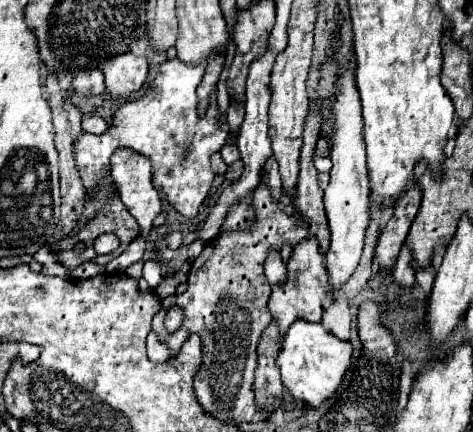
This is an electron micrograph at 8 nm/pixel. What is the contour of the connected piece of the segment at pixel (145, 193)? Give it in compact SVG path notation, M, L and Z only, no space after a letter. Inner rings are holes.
M117 150L113 156L111 178L117 186L121 202L141 226L141 236L147 238L153 218L161 212L159 192L151 184L151 162L131 150Z

